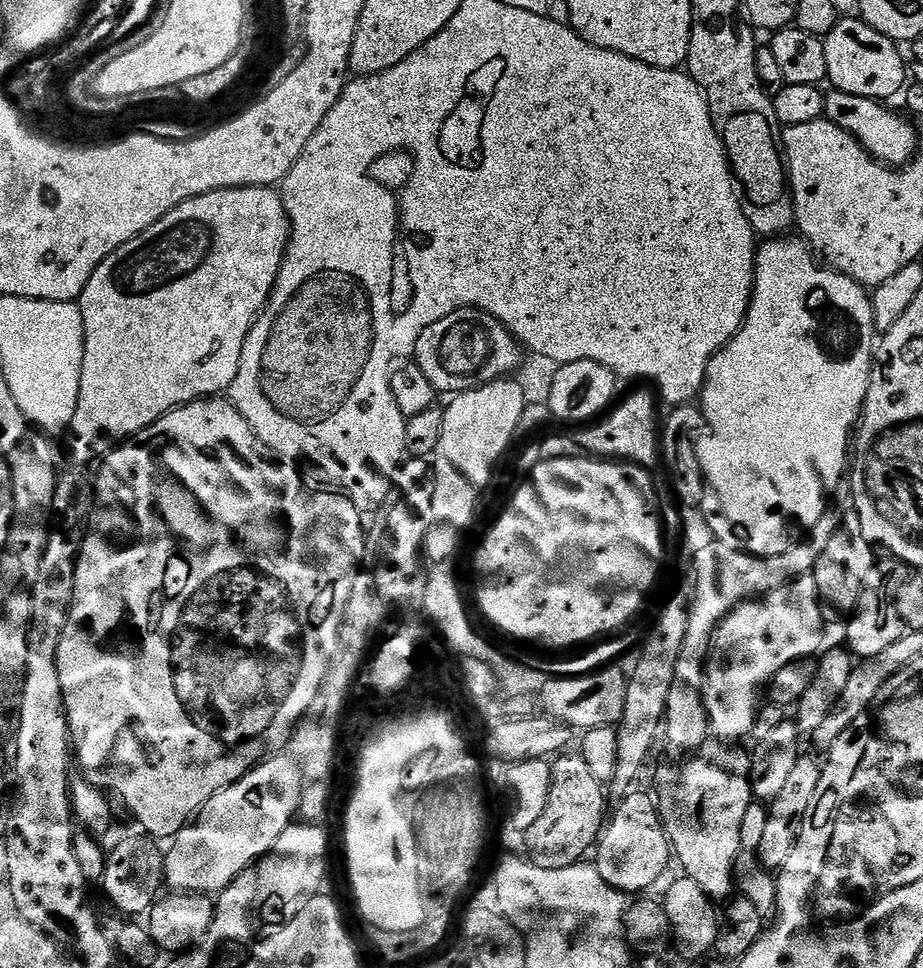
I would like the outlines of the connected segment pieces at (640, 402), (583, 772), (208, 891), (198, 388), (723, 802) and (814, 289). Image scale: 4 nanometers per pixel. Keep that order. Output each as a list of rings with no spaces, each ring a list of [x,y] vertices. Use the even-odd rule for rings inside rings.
[[[636,392],[629,400],[621,399],[599,422],[581,427],[576,440],[588,451],[585,453],[612,462],[627,462],[632,466],[648,466],[644,464],[652,464],[655,460],[657,463],[662,444],[658,439],[658,420],[656,424],[657,401],[653,393],[649,392]]]
[[[564,754],[559,757],[560,780],[558,778],[552,780],[552,788],[549,790],[549,800],[545,813],[542,814],[533,828],[526,833],[528,848],[532,851],[531,859],[539,868],[562,870],[581,863],[587,857],[584,855],[588,851],[591,853],[597,847],[598,841],[606,828],[606,816],[604,820],[605,785],[600,784],[598,778],[594,778],[594,774],[591,773],[590,766],[586,766],[583,756],[579,754],[568,755]]]
[[[276,754],[260,761],[226,790],[214,794],[214,798],[210,798],[200,815],[171,841],[172,849],[167,849],[164,858],[164,879],[167,887],[176,894],[207,897],[225,892],[244,871],[253,867],[256,861],[264,859],[276,847],[278,838],[282,838],[282,834],[297,819],[305,787],[306,781],[299,764],[291,755]]]
[[[275,187],[266,188],[223,188],[217,192],[207,192],[178,205],[170,214],[163,216],[154,226],[147,228],[138,238],[126,242],[114,254],[94,270],[86,290],[82,290],[80,313],[84,323],[84,353],[82,354],[82,378],[78,390],[78,406],[70,425],[72,437],[68,440],[68,452],[76,464],[92,464],[115,452],[125,442],[131,441],[139,432],[147,433],[152,425],[183,404],[195,400],[207,400],[227,393],[238,374],[242,362],[242,346],[254,326],[254,322],[265,308],[269,307],[272,291],[278,288],[276,279],[280,267],[284,265],[284,255],[288,252],[288,239],[292,226],[288,223],[288,211],[284,208],[281,193]]]
[[[712,742],[699,754],[681,764],[684,765],[680,772],[676,768],[664,768],[656,776],[656,788],[660,791],[658,808],[660,818],[664,821],[664,832],[672,846],[675,863],[680,863],[680,868],[684,871],[681,873],[693,880],[698,890],[702,890],[709,900],[727,901],[733,895],[734,885],[737,883],[736,860],[742,855],[742,822],[754,807],[751,755],[747,751],[744,753],[740,746],[721,746]]]
[[[772,238],[759,245],[748,317],[744,319],[740,333],[725,348],[721,348],[710,362],[704,375],[704,387],[701,388],[698,397],[698,407],[704,414],[707,435],[712,435],[708,441],[705,439],[696,445],[698,462],[704,475],[703,515],[708,515],[708,528],[716,535],[713,536],[715,543],[730,546],[730,550],[749,552],[752,556],[786,554],[786,550],[790,550],[805,539],[806,533],[823,518],[829,507],[828,488],[834,487],[843,476],[845,479],[846,469],[850,464],[850,441],[864,411],[864,399],[870,386],[874,349],[878,344],[872,296],[866,291],[864,285],[831,267],[819,268],[807,243],[799,239],[796,239],[797,241],[784,239],[788,238]]]

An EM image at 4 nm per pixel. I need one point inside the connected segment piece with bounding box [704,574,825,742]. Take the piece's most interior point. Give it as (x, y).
(759, 638)

